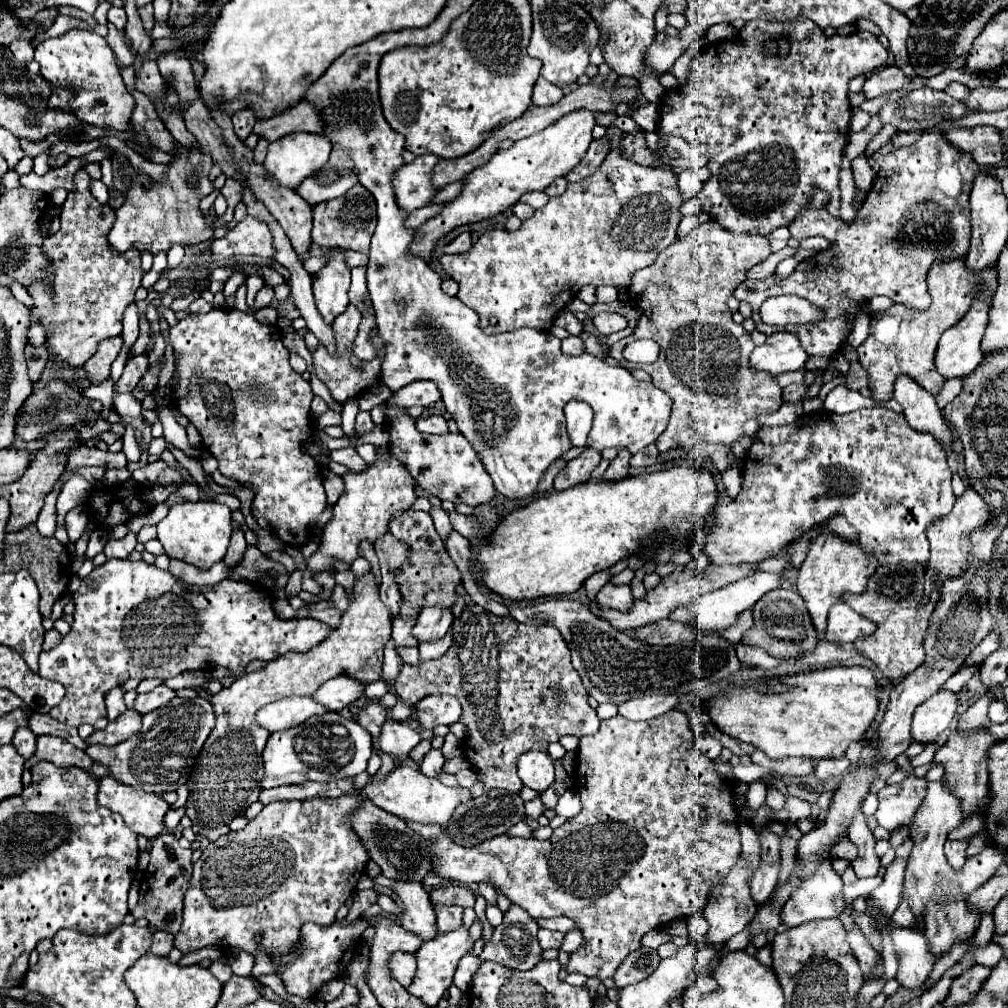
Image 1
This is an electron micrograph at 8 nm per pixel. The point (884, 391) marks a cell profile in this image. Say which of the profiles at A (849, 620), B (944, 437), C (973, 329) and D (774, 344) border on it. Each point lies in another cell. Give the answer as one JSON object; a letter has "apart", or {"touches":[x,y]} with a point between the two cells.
{"A":"apart","B":{"touches":[911,379]},"C":{"touches":[938,341]},"D":"apart"}

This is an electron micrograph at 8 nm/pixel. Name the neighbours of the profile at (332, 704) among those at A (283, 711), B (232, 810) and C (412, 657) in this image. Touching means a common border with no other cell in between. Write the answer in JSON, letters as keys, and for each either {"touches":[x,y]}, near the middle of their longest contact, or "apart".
{"A":{"touches":[319,703]},"B":{"touches":[337,676]},"C":"apart"}

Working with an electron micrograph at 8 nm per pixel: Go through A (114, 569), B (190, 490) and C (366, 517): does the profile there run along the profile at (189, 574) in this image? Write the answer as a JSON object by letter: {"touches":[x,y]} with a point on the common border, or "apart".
{"A":{"touches":[195,584]},"B":"apart","C":"apart"}

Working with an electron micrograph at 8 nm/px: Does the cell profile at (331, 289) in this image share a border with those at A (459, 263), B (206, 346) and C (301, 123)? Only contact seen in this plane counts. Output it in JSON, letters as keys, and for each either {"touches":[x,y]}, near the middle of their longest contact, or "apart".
{"A":"apart","B":"apart","C":"apart"}

